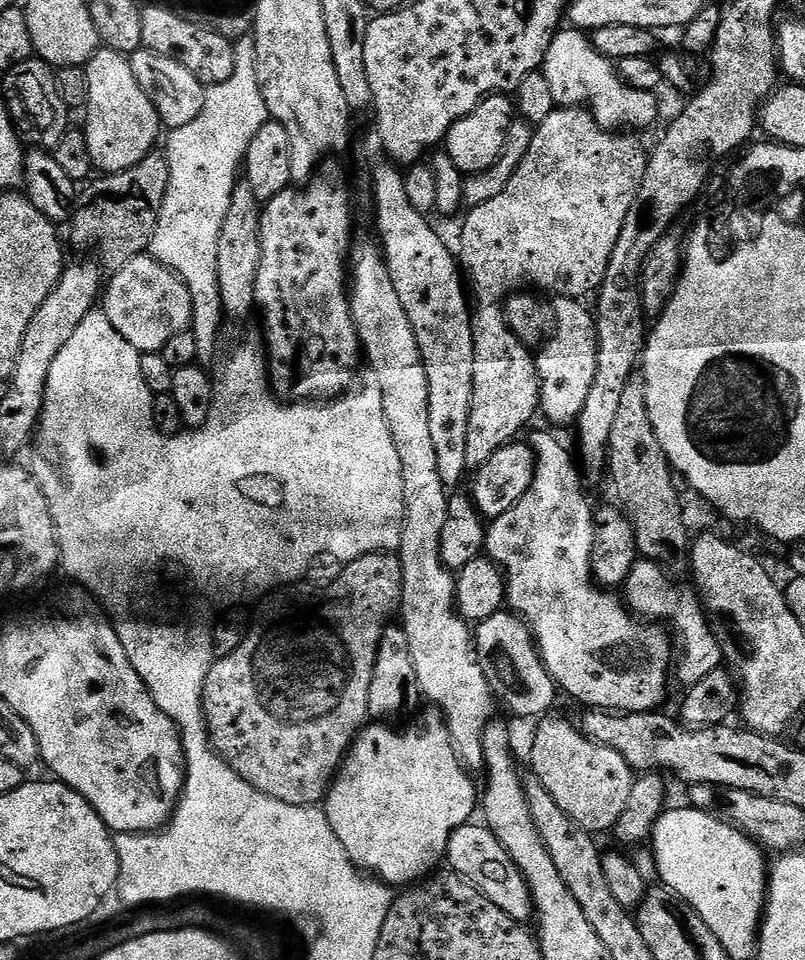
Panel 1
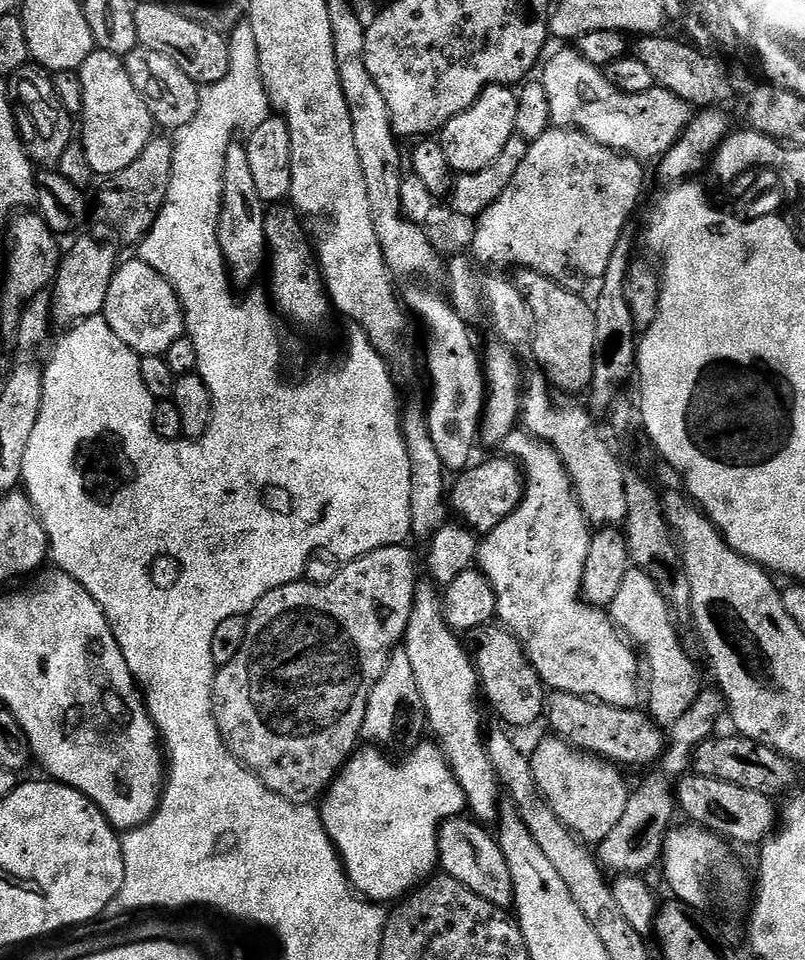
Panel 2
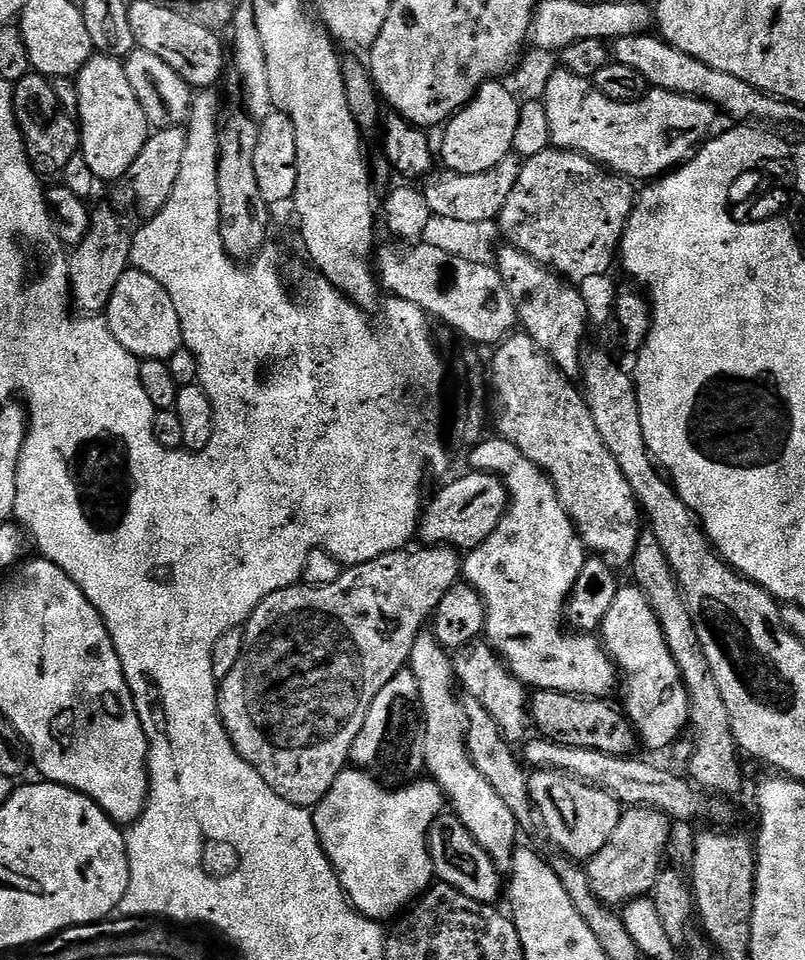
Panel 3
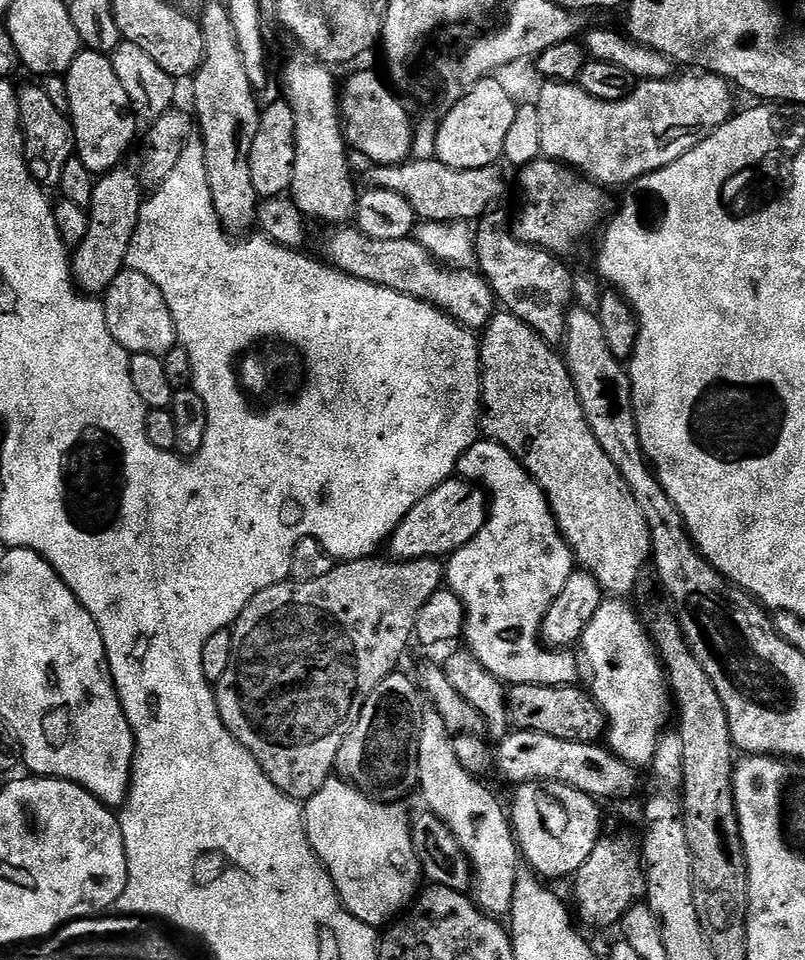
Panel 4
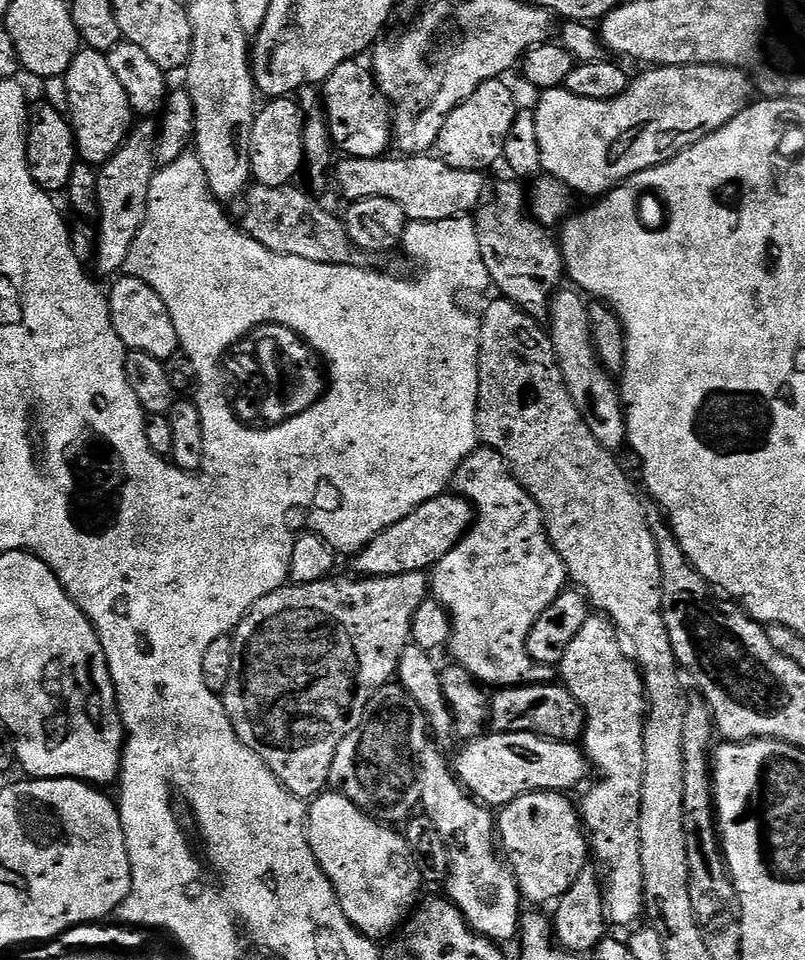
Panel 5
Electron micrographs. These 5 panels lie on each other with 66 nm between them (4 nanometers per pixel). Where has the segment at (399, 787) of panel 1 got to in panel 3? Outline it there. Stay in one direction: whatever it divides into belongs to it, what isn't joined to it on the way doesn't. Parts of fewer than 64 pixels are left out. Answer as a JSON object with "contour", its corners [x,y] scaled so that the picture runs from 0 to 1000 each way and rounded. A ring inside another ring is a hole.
{"contour":[[[441,798],[429,800],[427,803],[420,806],[415,819],[410,819],[405,831],[400,831],[400,835],[393,839],[388,846],[388,855],[393,861],[393,868],[398,874],[398,879],[402,883],[402,889],[412,899],[412,904],[416,906],[417,913],[422,916],[422,921],[427,924],[427,931],[432,934],[432,939],[437,941],[437,945],[441,946],[442,949],[450,951],[450,953],[460,955],[461,958],[478,960],[477,958],[483,957],[482,959],[486,959],[488,956],[496,955],[513,939],[525,933],[538,920],[539,909],[537,907],[537,895],[532,889],[532,866],[539,856],[539,852],[553,845],[554,830],[550,823],[548,823],[540,813],[535,810],[528,810],[528,813],[513,811],[511,815],[507,815],[513,815],[513,817],[507,817],[503,821],[492,821],[488,825],[482,821],[476,821],[466,810],[468,811],[461,803],[448,802]]]}

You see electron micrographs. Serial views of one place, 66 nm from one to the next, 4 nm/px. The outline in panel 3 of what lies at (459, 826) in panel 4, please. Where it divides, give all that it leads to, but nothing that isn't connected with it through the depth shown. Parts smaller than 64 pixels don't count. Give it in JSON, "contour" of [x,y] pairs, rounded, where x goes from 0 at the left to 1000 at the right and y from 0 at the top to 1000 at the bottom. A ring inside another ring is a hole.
{"contour":[[[523,657],[507,692],[519,710],[522,740],[527,748],[527,800],[550,823],[560,845],[571,853],[574,860],[584,865],[599,885],[609,890],[616,903],[635,905],[636,891],[643,882],[641,853],[639,848],[634,848],[634,840],[629,840],[614,819],[604,815],[599,802],[594,802],[581,784],[581,755],[576,741],[571,739],[569,709],[558,676],[548,673],[535,657]]]}

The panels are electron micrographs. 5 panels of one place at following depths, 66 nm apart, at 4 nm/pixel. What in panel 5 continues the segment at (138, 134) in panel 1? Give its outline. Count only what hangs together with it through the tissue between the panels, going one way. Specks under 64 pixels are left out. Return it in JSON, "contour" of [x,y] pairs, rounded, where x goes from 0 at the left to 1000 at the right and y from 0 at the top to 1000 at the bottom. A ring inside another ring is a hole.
{"contour":[[[104,50],[94,55],[77,86],[84,95],[82,117],[94,141],[98,166],[116,173],[130,171],[154,151],[155,144],[166,132],[166,118],[157,102],[157,94],[152,94],[142,73],[137,73],[133,57],[118,54],[116,50]]]}

